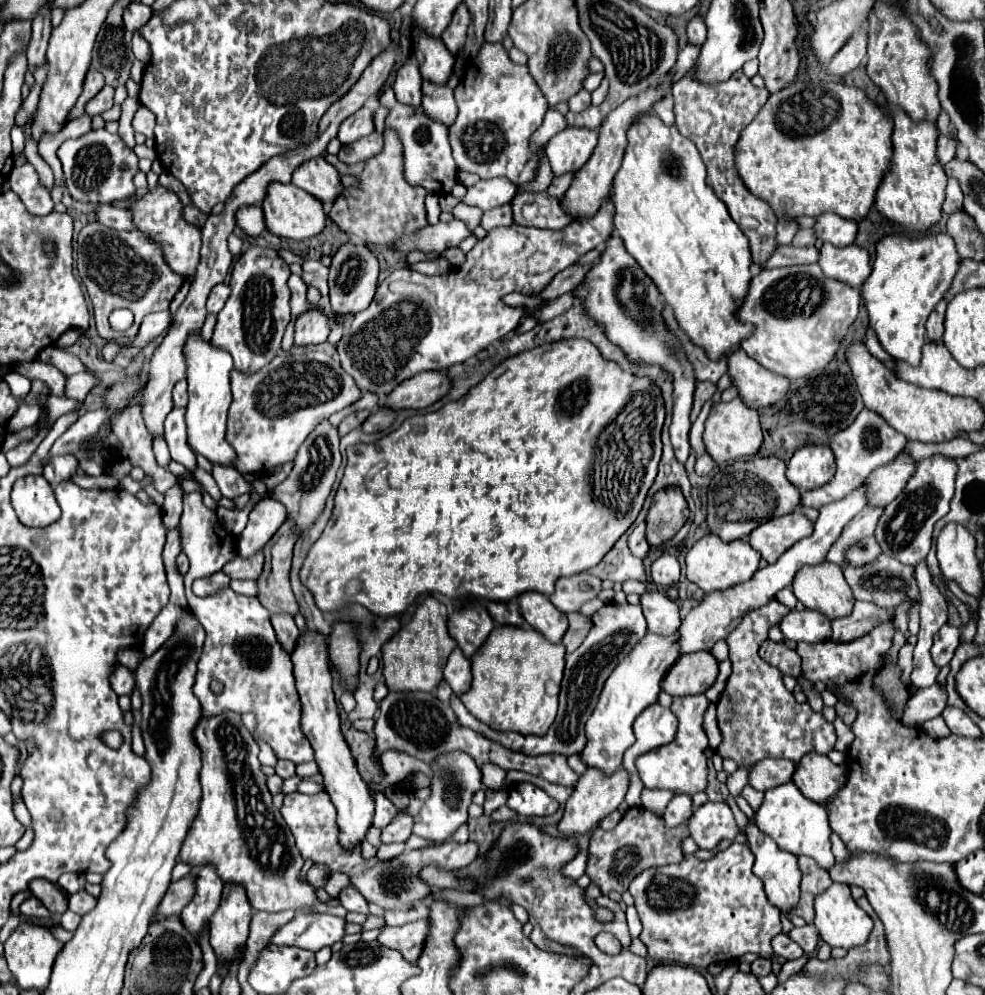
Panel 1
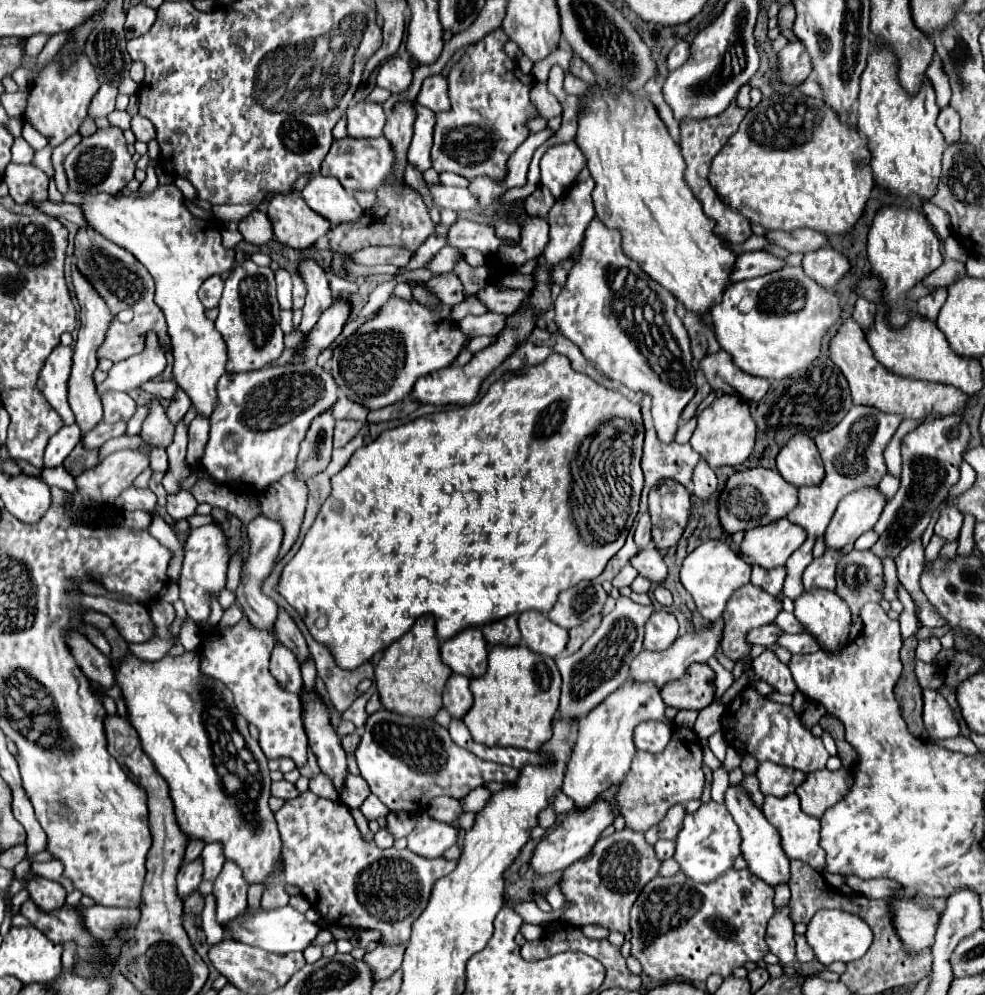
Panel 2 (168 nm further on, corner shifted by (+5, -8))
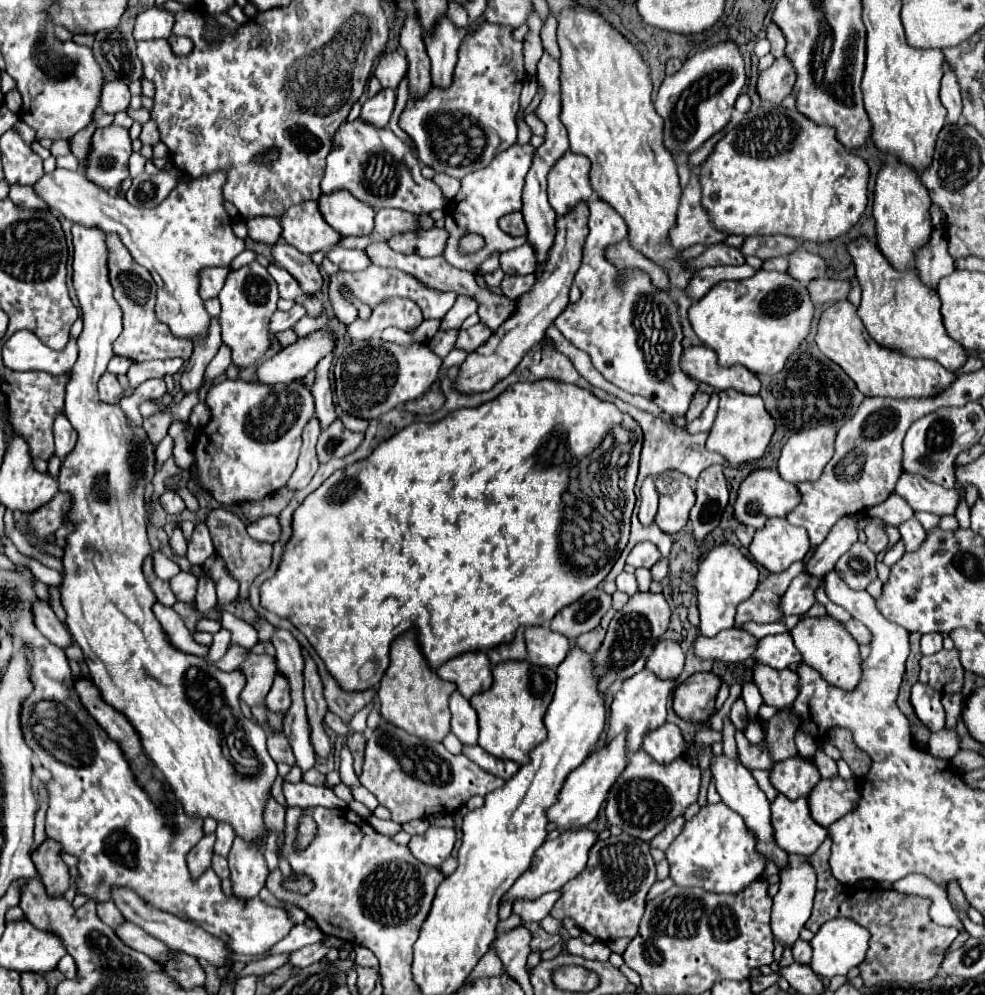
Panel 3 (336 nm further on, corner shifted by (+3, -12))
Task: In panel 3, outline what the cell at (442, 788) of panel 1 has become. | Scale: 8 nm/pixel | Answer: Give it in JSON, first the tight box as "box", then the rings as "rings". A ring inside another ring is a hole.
{"box":[408,825,456,867],"rings":[[[431,825],[422,837],[414,835],[410,839],[408,849],[420,863],[430,867],[440,867],[450,857],[454,843],[456,843],[454,829]]]}

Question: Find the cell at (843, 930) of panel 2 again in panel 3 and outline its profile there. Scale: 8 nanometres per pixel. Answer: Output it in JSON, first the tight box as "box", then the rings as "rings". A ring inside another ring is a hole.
{"box":[810,917,870,979],"rings":[[[838,917],[838,919],[826,921],[810,941],[810,945],[814,949],[814,955],[812,955],[812,961],[810,961],[812,971],[822,979],[846,975],[852,967],[856,967],[864,961],[866,951],[868,951],[868,939],[870,939],[868,931],[864,927],[860,927],[858,923],[854,923],[852,919]]]}

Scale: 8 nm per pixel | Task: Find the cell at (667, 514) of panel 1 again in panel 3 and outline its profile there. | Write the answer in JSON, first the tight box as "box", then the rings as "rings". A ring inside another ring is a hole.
{"box":[656,471,696,535],"rings":[[[666,471],[656,477],[656,489],[660,493],[656,523],[668,535],[678,533],[688,523],[690,509],[696,501],[690,477],[680,471]]]}

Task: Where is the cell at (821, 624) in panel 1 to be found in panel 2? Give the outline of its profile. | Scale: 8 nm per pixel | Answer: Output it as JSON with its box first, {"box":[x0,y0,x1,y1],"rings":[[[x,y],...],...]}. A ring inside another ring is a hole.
{"box":[748,625,784,647],"rings":[[[764,625],[764,627],[758,627],[756,631],[748,633],[748,641],[752,645],[770,647],[770,645],[776,645],[782,635],[784,635],[784,631],[778,625]]]}

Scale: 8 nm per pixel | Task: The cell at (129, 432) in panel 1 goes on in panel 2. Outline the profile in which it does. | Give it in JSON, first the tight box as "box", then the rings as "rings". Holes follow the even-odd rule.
{"box":[102,391,138,423],"rings":[[[110,391],[108,395],[104,395],[102,405],[104,405],[104,421],[106,423],[130,421],[138,407],[136,401],[128,393],[116,393],[116,391]]]}

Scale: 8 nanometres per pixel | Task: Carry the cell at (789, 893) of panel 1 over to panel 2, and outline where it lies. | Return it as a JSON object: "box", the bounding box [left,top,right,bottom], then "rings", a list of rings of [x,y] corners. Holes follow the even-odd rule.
{"box":[726,785,790,887],"rings":[[[740,785],[728,787],[728,791],[726,791],[726,807],[734,815],[736,825],[740,827],[740,837],[742,837],[740,849],[742,849],[742,855],[744,855],[744,859],[748,863],[748,869],[758,879],[768,883],[770,887],[790,883],[790,859],[784,855],[784,851],[780,847],[778,831],[764,819],[762,811],[750,801],[750,797],[740,789]]]}

